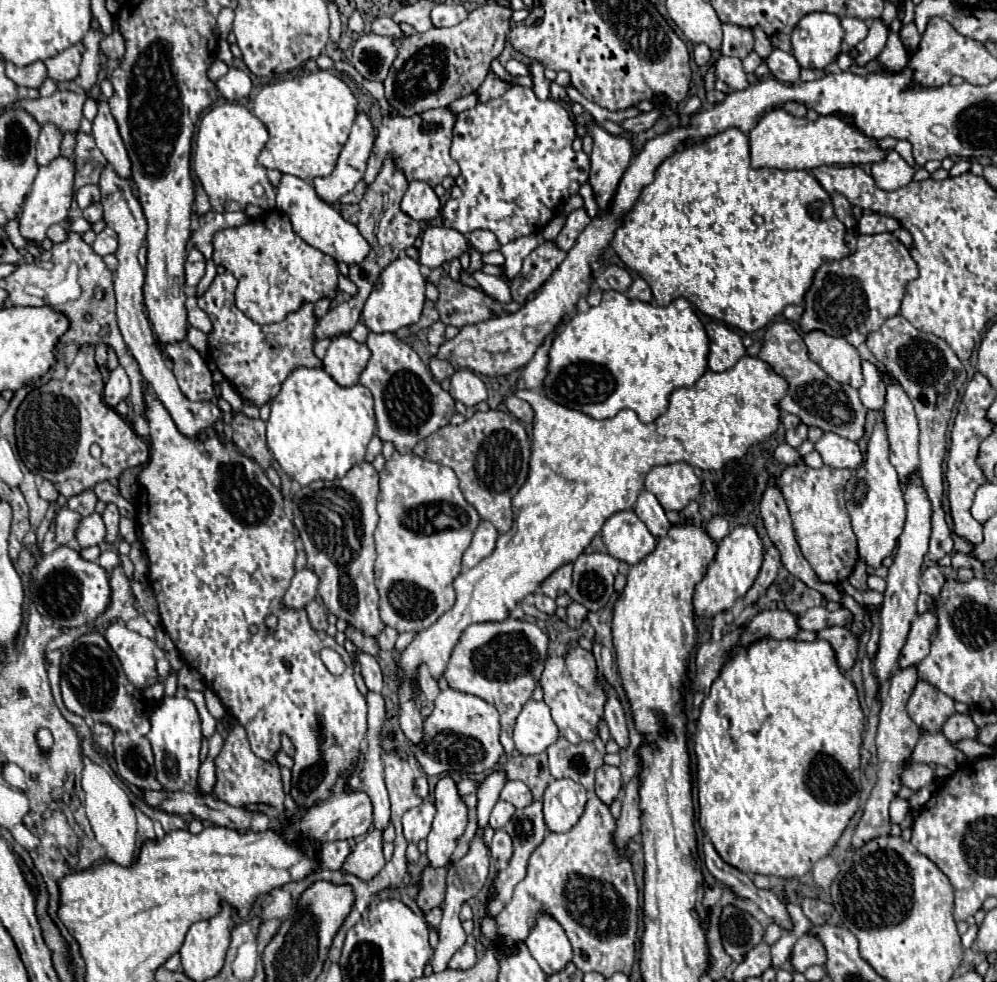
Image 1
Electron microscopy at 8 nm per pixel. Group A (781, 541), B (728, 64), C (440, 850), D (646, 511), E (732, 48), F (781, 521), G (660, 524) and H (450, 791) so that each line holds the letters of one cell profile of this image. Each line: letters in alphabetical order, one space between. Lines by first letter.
A F
B
C H
D G
E

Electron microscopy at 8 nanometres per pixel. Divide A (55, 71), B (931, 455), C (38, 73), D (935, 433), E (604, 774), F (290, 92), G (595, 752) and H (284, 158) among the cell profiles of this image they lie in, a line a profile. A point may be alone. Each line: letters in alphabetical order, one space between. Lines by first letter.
A
B D
C
E
F H
G

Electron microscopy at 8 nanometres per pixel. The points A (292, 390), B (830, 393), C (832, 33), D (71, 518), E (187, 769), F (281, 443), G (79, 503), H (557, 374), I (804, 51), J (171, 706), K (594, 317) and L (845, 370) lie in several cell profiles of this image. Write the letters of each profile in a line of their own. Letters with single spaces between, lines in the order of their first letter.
A F
B
C I
D
E J
G
H K
L

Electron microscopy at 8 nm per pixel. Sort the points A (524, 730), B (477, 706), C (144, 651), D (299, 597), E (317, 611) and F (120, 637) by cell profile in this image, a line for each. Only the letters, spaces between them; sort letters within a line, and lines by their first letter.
A
B
C F
D
E

